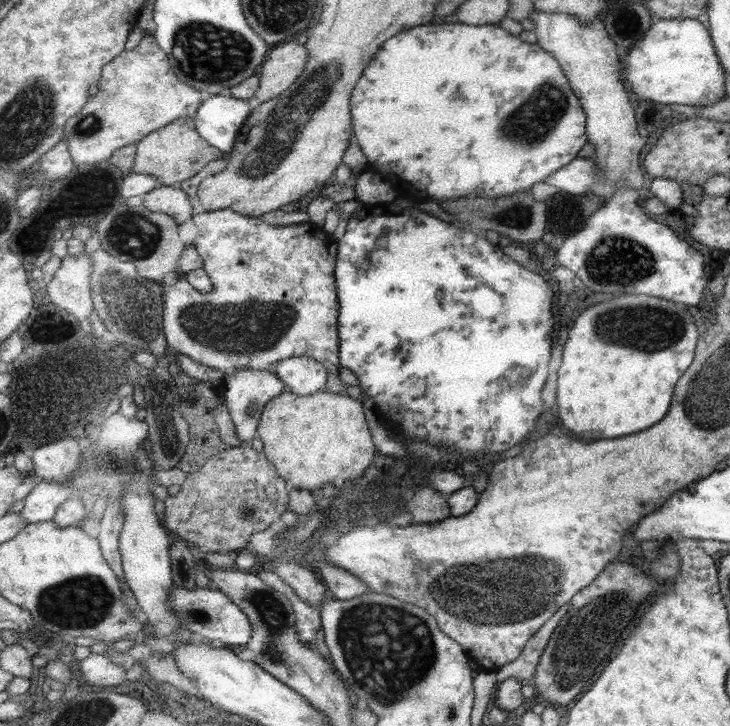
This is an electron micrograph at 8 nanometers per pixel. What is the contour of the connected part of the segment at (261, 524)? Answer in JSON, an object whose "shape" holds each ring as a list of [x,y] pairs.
{"shape":[[[251,444],[228,446],[190,474],[177,496],[166,498],[162,522],[185,541],[208,548],[209,553],[238,553],[249,547],[249,536],[262,533],[289,510],[287,482],[276,469]]]}

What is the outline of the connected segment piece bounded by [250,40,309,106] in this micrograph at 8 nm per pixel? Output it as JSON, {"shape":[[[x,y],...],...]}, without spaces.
{"shape":[[[296,40],[273,46],[269,59],[262,65],[262,73],[259,74],[260,88],[250,103],[257,106],[289,90],[303,75],[308,60],[309,50]]]}

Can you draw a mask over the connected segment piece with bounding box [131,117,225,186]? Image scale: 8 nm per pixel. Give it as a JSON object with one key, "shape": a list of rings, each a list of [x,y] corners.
{"shape":[[[190,117],[176,119],[165,127],[151,132],[136,144],[136,158],[131,168],[132,172],[154,176],[158,178],[161,186],[175,186],[197,175],[214,160],[225,158],[225,154],[210,145],[209,141],[195,129],[194,120]]]}

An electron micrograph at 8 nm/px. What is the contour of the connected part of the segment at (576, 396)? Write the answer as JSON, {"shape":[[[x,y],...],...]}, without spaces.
{"shape":[[[624,293],[616,295],[616,297],[606,296],[606,302],[600,302],[596,306],[590,306],[584,314],[580,314],[580,318],[576,320],[568,342],[564,346],[564,358],[562,358],[562,366],[558,370],[558,418],[562,422],[562,426],[570,428],[574,434],[582,434],[584,438],[592,438],[592,430],[594,430],[594,440],[602,440],[602,438],[620,438],[626,434],[634,434],[640,432],[642,428],[650,428],[652,424],[660,422],[672,402],[672,394],[674,394],[674,386],[680,380],[680,376],[688,370],[688,366],[694,360],[694,350],[696,350],[696,342],[698,340],[698,328],[694,324],[694,318],[688,314],[688,308],[682,304],[674,304],[674,301],[648,296],[645,294],[628,294]]]}

